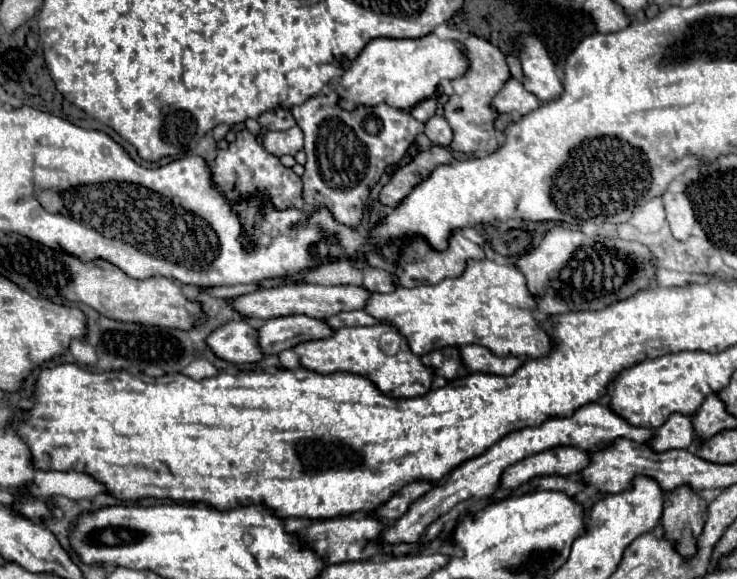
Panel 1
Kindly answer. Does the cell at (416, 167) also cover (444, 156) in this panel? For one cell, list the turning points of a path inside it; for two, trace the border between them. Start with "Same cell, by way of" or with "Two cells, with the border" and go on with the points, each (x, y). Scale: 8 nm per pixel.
Same cell, by way of (430, 162)

